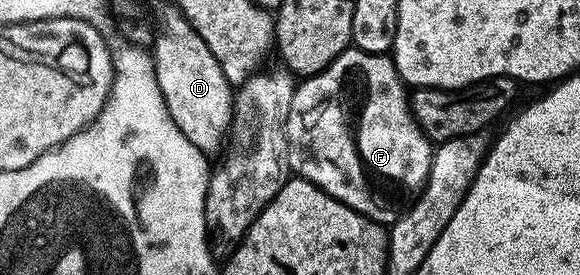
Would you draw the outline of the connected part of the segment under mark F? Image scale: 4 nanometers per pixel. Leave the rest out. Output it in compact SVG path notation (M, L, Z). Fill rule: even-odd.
M348 47L329 67L325 67L317 75L304 77L296 84L293 95L293 107L289 107L289 119L287 120L287 150L289 151L289 167L292 174L304 177L309 183L316 185L318 189L325 190L333 199L345 203L353 211L365 215L370 221L378 221L384 227L390 227L407 212L409 206L423 194L423 188L427 185L427 176L431 170L432 142L420 131L419 124L411 114L411 102L409 100L408 86L399 77L399 72L394 60L386 53L366 53L354 47Z

